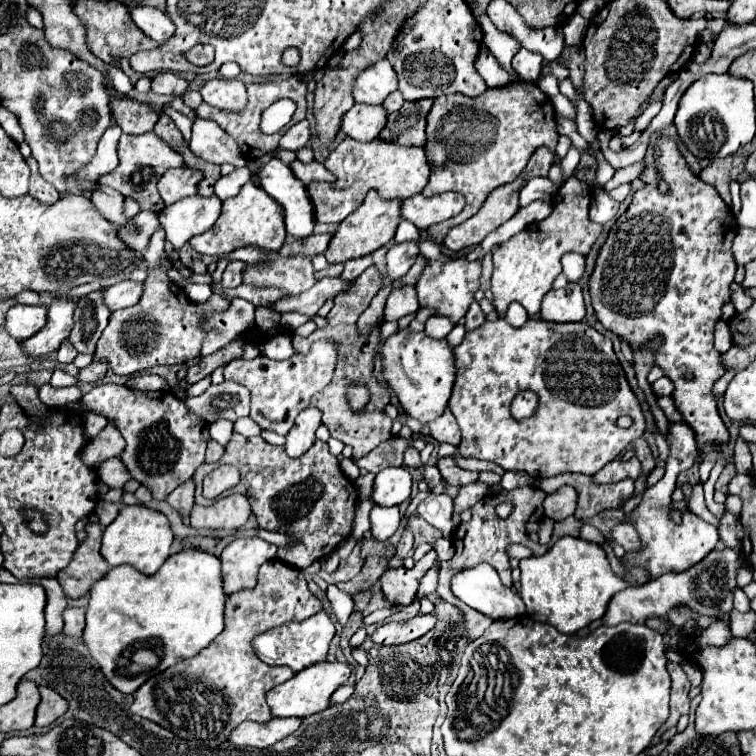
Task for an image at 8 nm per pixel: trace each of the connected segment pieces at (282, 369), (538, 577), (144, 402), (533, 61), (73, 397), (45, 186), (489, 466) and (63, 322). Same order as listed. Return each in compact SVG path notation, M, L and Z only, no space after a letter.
M316 340L308 354L294 354L288 360L276 362L266 356L256 356L252 360L232 360L224 366L224 380L234 380L252 392L250 418L262 428L286 436L294 424L294 418L308 408L310 396L320 392L330 384L338 358L336 340Z
M572 536L560 538L544 556L520 560L520 570L520 596L526 604L526 614L554 626L562 634L574 634L602 618L610 598L626 588L622 578L612 572L602 546Z
M98 384L82 396L82 402L90 406L92 412L100 412L116 422L126 440L120 460L132 478L148 486L158 500L166 500L166 496L186 482L204 462L204 450L210 438L208 424L204 418L192 414L180 398L170 396L170 392L142 392L128 390L120 384Z
M520 48L518 54L512 58L512 68L516 70L516 74L522 80L536 82L540 72L542 72L542 62L544 62L544 58L540 58L540 54Z
M44 384L40 388L40 402L52 408L62 408L68 404L76 404L80 400L80 388L70 386L70 388L54 388L50 384Z
M32 156L26 158L26 162L28 162L28 166L30 166L30 190L28 190L28 194L30 194L32 198L40 200L40 202L54 204L54 202L60 198L58 192L54 190L52 184L48 184L48 182L40 176L40 172L38 172L38 164L34 162Z
M454 454L452 458L458 462L460 468L466 468L466 470L472 470L472 472L492 470L492 472L496 472L496 474L500 474L500 476L504 474L504 470L502 470L498 464L494 464L494 462L484 462L484 460L478 460L478 458L464 458L464 456L460 456L460 454Z
M58 298L54 304L48 306L48 326L40 330L40 334L22 342L22 350L30 356L44 356L52 354L60 348L60 344L68 338L74 326L74 310L76 300L72 298Z

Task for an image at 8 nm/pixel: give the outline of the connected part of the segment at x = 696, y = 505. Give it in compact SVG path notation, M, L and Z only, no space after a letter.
M696 484L696 486L692 488L692 496L688 498L688 510L690 510L690 512L694 512L696 516L700 516L702 520L706 520L706 522L710 522L710 524L718 526L718 524L716 524L716 516L714 516L714 514L706 508L706 504L704 504L702 484Z

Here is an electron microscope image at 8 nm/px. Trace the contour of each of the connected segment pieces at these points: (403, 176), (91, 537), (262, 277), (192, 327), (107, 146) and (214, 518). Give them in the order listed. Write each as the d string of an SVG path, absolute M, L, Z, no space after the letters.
M346 138L338 144L334 152L330 152L324 166L332 174L336 174L338 180L334 184L314 182L308 184L306 190L314 206L314 218L318 222L334 222L334 224L340 224L350 212L354 212L370 190L376 190L380 198L406 200L422 192L430 176L430 168L422 148L406 148L398 146L396 142L384 142L380 138L366 144Z
M88 522L86 534L88 538L78 546L68 570L62 570L58 574L58 582L68 598L88 596L90 586L110 570L110 566L98 552L102 538L100 522Z
M266 252L270 262L264 266L248 266L244 272L244 282L254 286L272 286L282 288L290 296L302 294L304 290L316 284L312 262L306 256L290 256L282 258L278 252Z
M160 226L156 234L152 234L148 250L144 252L144 260L150 268L150 288L144 286L142 298L136 306L116 310L110 316L106 330L102 332L94 360L104 360L118 376L130 376L140 370L148 370L152 366L172 366L186 364L200 356L200 346L204 340L204 332L200 330L200 322L212 312L222 312L230 306L230 302L222 294L212 294L208 302L196 304L192 302L180 286L168 280L166 272L170 266L158 266L158 260L164 254L164 228Z
M112 124L100 138L98 142L98 150L96 150L96 156L86 164L82 166L78 172L70 174L66 178L66 186L68 186L68 192L70 194L76 194L76 188L78 188L78 180L82 178L90 178L88 182L98 182L100 176L112 172L118 164L118 156L116 156L116 146L118 146L118 140L122 136L122 130L120 126Z
M244 494L218 498L212 506L194 506L190 512L192 528L238 530L250 516L250 500Z

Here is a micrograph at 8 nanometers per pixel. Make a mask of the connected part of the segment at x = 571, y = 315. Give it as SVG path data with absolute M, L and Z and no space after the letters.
M570 282L562 290L550 290L542 300L540 318L546 322L580 322L584 318L584 298L578 284Z

